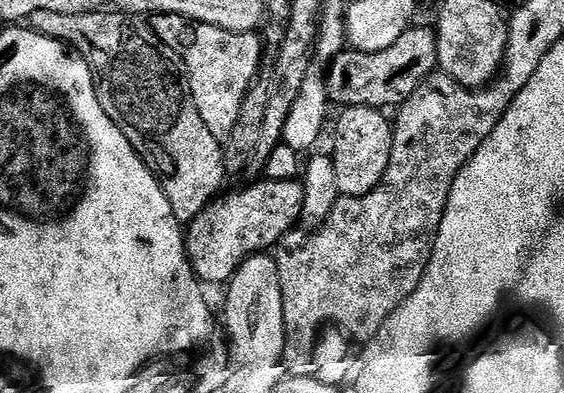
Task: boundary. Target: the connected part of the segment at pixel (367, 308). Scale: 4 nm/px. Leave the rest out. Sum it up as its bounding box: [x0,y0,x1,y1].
[273,64,537,376]

